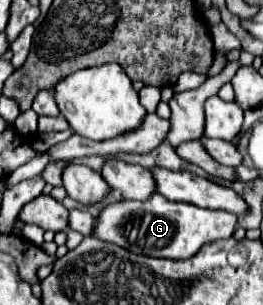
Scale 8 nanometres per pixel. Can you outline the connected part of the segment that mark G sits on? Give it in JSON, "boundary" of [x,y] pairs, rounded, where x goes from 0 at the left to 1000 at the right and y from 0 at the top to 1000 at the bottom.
{"boundary":[[[586,633],[555,659],[464,652],[449,666],[403,672],[365,711],[350,770],[403,797],[479,810],[517,836],[722,849],[776,797],[882,777],[890,751],[897,751],[897,705],[875,692],[776,685],[722,666],[669,666],[624,652],[608,633]]]}

